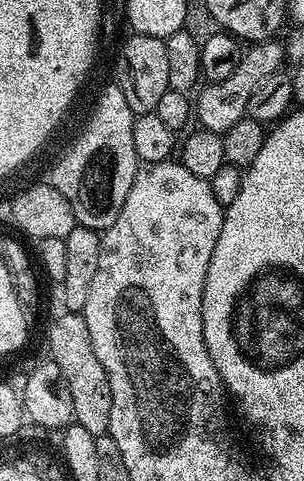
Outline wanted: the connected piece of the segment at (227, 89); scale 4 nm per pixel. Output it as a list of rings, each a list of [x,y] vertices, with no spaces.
[[[271,38],[251,43],[242,53],[240,66],[236,66],[236,70],[232,70],[232,74],[228,74],[228,78],[211,80],[205,85],[206,89],[203,87],[197,93],[198,100],[196,96],[192,104],[193,115],[196,120],[199,120],[197,123],[210,132],[219,134],[232,130],[232,126],[236,126],[236,122],[240,122],[246,117],[248,98],[252,98],[252,94],[256,94],[256,86],[260,86],[260,82],[264,82],[264,78],[279,72],[285,60],[286,49],[277,39]]]

